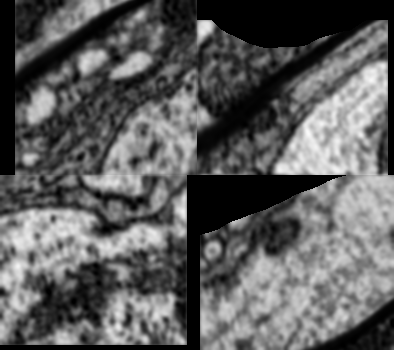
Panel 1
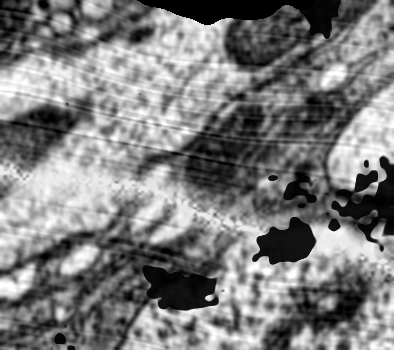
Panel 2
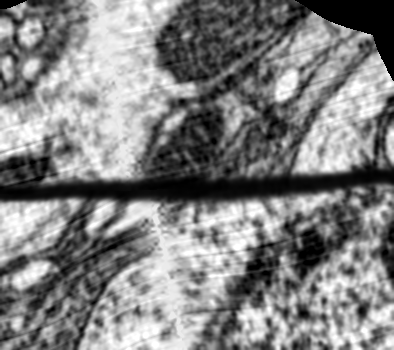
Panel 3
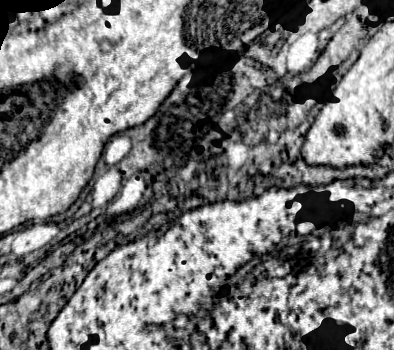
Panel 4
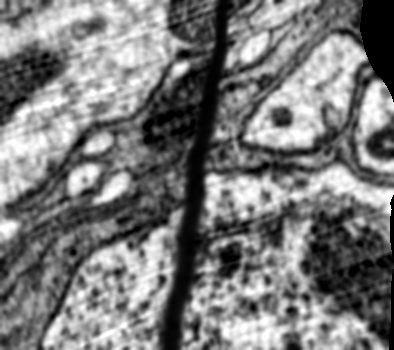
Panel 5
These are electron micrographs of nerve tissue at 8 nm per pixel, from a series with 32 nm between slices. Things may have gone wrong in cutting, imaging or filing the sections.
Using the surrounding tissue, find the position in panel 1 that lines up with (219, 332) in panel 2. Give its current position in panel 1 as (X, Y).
(189, 142)

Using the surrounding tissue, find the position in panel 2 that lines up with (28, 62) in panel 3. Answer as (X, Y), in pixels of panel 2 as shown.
(91, 31)

